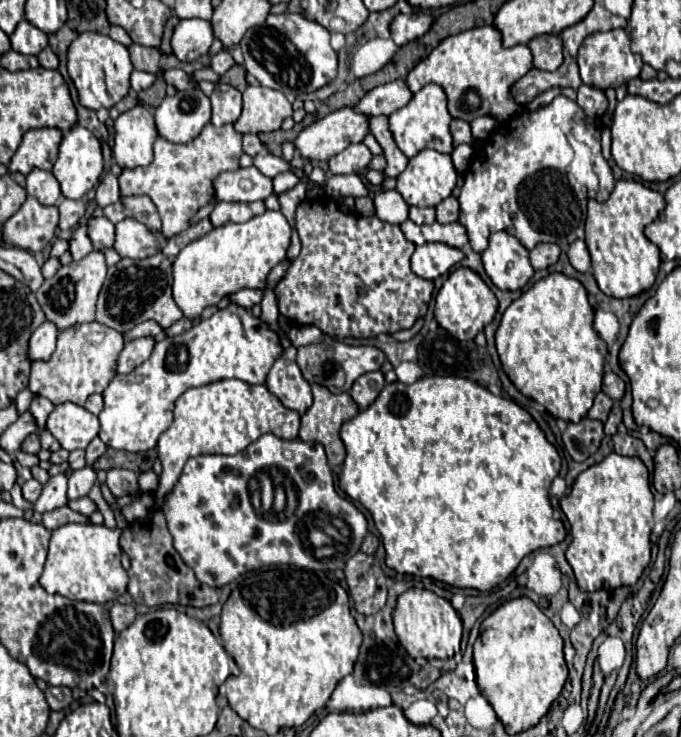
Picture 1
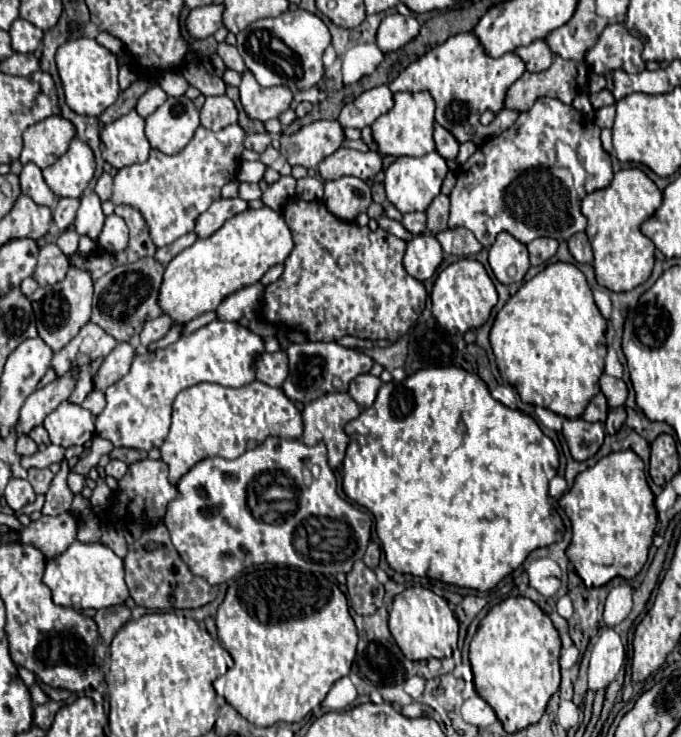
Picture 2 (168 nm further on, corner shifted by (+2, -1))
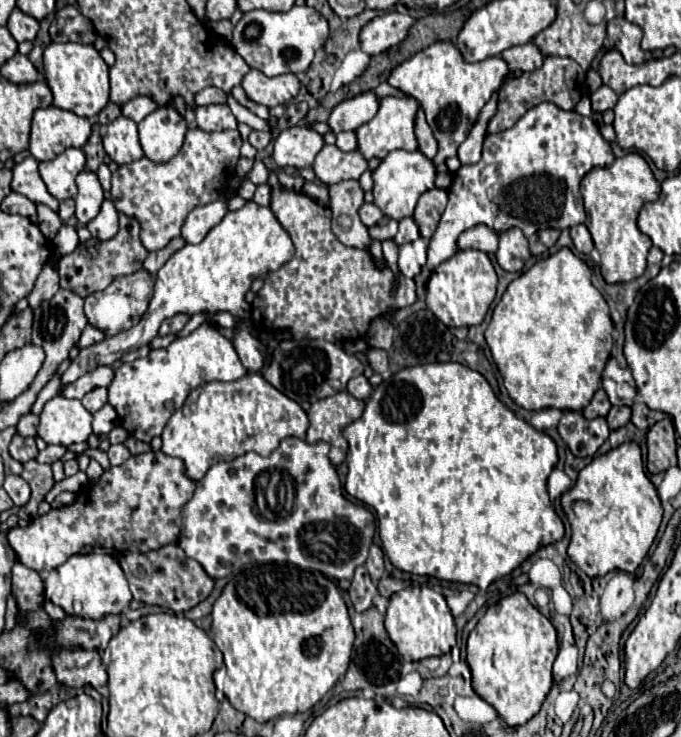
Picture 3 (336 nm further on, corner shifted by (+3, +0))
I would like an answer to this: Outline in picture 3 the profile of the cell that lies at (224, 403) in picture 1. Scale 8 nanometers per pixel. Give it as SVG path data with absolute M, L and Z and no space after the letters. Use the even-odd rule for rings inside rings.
M249 372L235 382L207 382L195 388L171 420L167 422L161 438L163 452L177 456L185 462L187 474L201 480L213 460L233 460L245 452L259 452L269 456L283 438L305 438L309 428L303 408L273 388L261 374Z

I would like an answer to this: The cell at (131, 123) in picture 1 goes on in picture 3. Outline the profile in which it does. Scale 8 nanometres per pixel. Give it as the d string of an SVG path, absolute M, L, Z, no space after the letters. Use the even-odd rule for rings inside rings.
M125 116L115 118L107 126L107 134L103 136L103 146L109 158L115 160L119 166L143 158L143 150L137 136L137 124Z

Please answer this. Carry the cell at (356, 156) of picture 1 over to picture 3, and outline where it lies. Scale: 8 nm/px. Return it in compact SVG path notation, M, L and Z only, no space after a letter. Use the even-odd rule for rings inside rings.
M323 146L313 162L315 176L327 186L341 180L359 180L365 170L367 162L359 152L341 152L337 146Z

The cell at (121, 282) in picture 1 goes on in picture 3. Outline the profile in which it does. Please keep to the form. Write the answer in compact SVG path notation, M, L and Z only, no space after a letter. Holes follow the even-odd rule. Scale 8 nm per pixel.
M143 270L133 272L129 276L115 278L111 282L111 286L107 286L105 290L101 290L101 292L91 294L89 298L85 298L85 316L87 316L87 320L89 320L91 326L99 328L107 336L115 336L117 332L123 332L123 330L133 328L141 320L141 314L145 314L145 310L149 306L151 292L153 292L153 276L147 274L147 272L143 272ZM133 282L143 282L145 298L135 298L133 296Z

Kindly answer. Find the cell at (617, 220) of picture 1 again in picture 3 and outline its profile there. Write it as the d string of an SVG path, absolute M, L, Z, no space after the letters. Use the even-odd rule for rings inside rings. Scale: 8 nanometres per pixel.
M629 152L617 158L611 166L591 168L581 180L581 196L585 202L587 222L595 248L601 254L601 272L605 282L629 282L639 278L647 266L651 238L637 228L637 214L645 202L659 198L659 182L655 180L647 160Z

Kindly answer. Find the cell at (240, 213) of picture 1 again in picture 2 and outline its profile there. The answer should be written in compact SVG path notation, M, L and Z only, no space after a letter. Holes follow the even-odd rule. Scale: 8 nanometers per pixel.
M240 197L234 199L218 199L214 201L206 213L202 213L198 217L196 223L196 235L198 237L210 237L212 233L216 233L228 219L232 219L238 213L244 213L248 209L248 203Z

